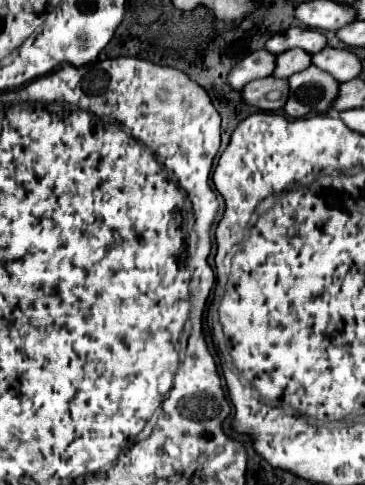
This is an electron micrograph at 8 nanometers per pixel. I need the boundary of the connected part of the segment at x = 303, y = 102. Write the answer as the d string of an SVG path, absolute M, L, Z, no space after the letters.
M312 64L306 70L290 76L288 82L290 98L284 106L288 116L304 118L310 114L328 114L332 110L332 98L336 98L336 90L340 86L332 74Z

